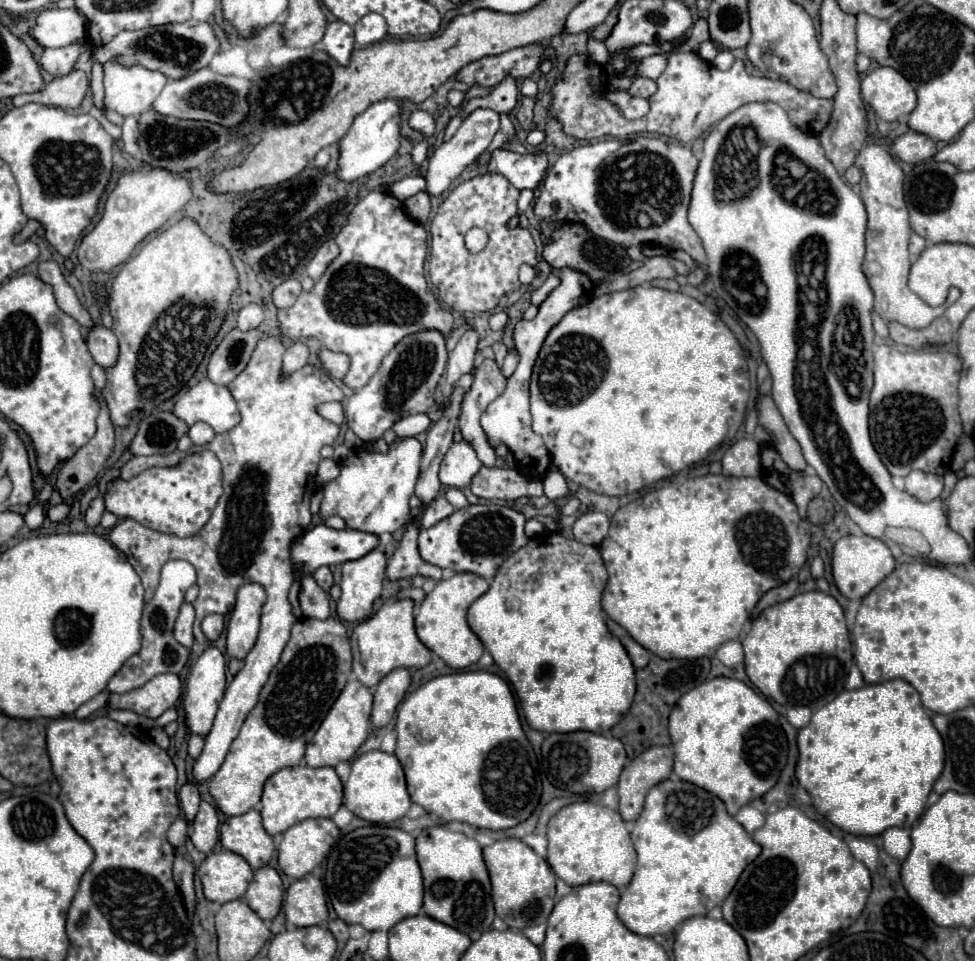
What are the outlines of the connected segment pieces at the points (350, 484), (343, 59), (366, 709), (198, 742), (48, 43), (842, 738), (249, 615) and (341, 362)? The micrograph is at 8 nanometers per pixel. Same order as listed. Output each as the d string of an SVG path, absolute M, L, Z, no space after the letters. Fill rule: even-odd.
M396 438L394 444L390 444L388 454L380 452L368 452L366 448L356 448L348 454L348 458L340 464L340 476L324 486L324 500L320 504L320 516L340 516L346 522L346 528L362 530L370 534L384 534L384 532L396 532L398 528L408 524L410 518L410 496L414 494L414 486L418 480L418 468L420 468L420 454L422 446L416 438Z
M336 20L332 24L328 24L326 34L322 44L326 46L324 50L340 64L340 66L348 66L350 62L350 54L354 50L354 30L352 26Z
M350 680L346 684L346 688L342 690L342 694L338 696L338 700L334 702L334 706L330 708L324 722L320 724L320 728L314 736L314 742L308 744L306 764L312 768L320 768L320 766L334 768L338 762L348 762L356 754L356 750L362 746L362 742L366 740L366 736L370 732L370 724L368 724L370 712L372 712L370 688L360 684L358 680Z
M190 734L190 740L188 740L188 754L196 760L198 756L200 756L200 752L202 752L202 748L204 748L204 736L200 736L200 734Z
M42 10L32 28L34 40L42 48L62 48L86 42L86 20L78 10Z
M900 678L890 680L890 682L882 682L882 684L868 684L868 686L858 688L858 690L846 690L840 696L836 696L830 704L826 704L824 708L816 708L813 711L810 724L798 730L798 748L800 748L800 758L798 758L798 764L796 764L796 778L798 778L800 786L812 796L814 808L826 820L830 820L834 826L842 828L844 832L856 834L856 836L878 836L886 828L894 828L894 826L912 828L916 824L916 820L920 818L920 814L924 812L926 798L928 798L934 782L940 778L942 768L944 768L944 742L942 742L942 736L938 734L938 730L934 728L930 716L926 714L918 692L906 680L900 680Z
M244 584L238 590L236 606L230 614L228 622L228 656L244 660L246 654L252 650L258 628L260 628L260 610L266 602L266 592L260 588L260 584Z
M322 348L320 352L320 358L324 362L324 368L326 372L334 378L334 380L342 380L350 368L350 358L346 354L336 354L336 352L330 352L328 348Z

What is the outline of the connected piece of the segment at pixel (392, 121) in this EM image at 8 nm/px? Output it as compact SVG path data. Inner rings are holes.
M380 100L372 104L364 114L360 114L348 134L338 142L340 144L340 160L338 172L342 180L358 180L374 170L382 168L392 156L396 156L400 148L400 122L402 122L402 108L396 100Z

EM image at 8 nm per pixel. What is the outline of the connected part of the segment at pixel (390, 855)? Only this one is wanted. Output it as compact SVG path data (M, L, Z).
M364 826L346 836L342 836L332 848L326 864L326 894L336 910L336 914L346 924L360 924L366 930L388 932L394 924L408 916L416 916L423 905L424 886L416 852L414 836L390 826Z

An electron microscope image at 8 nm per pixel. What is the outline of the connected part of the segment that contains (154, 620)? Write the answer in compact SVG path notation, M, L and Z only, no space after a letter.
M170 560L170 562L164 564L156 594L144 606L144 614L142 614L142 648L140 648L138 654L128 658L124 662L124 666L112 676L112 680L108 682L110 692L128 692L128 690L140 688L150 678L154 678L156 674L164 674L164 672L178 674L186 666L188 648L184 648L180 642L176 642L172 630L174 630L178 610L180 610L180 606L184 602L184 592L194 582L196 582L196 570L186 560Z

